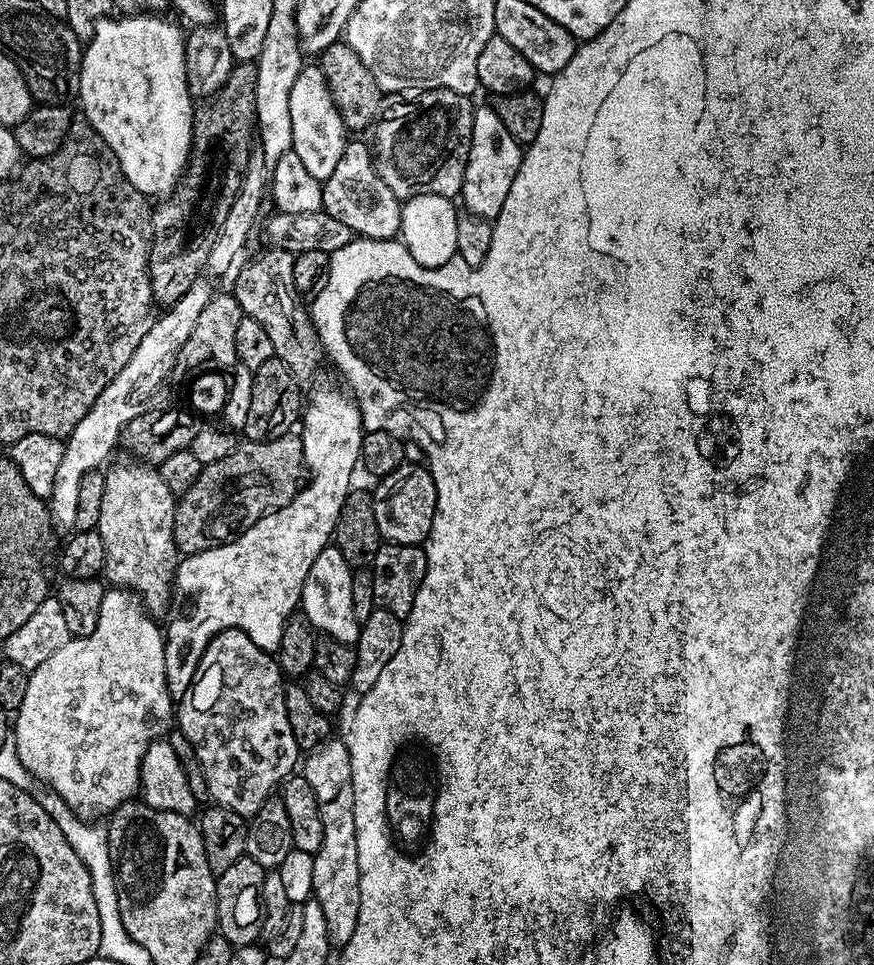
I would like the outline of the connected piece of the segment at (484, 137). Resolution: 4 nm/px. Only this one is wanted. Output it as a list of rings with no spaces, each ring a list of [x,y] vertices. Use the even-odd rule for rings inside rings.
[[[491,106],[477,107],[472,114],[472,141],[468,165],[464,171],[464,185],[460,188],[460,196],[469,213],[482,220],[492,220],[502,210],[502,202],[506,202],[506,194],[510,194],[510,186],[514,186],[514,178],[520,169],[522,146],[506,130],[502,118]]]

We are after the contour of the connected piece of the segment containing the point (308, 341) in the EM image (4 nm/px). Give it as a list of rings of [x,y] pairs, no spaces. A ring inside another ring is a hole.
[[[267,250],[257,260],[252,260],[240,273],[237,271],[234,295],[242,306],[245,316],[254,318],[266,329],[274,346],[275,359],[286,362],[288,369],[297,380],[307,382],[316,372],[322,360],[320,333],[314,325],[305,301],[294,286],[294,262],[291,252]],[[304,303],[304,304],[303,304]]]

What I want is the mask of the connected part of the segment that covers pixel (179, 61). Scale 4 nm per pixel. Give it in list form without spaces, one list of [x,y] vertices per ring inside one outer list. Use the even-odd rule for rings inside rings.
[[[124,14],[119,18],[100,21],[96,26],[94,38],[87,41],[80,58],[78,104],[84,107],[83,119],[87,120],[89,126],[94,130],[98,130],[98,134],[102,134],[102,138],[106,142],[106,146],[110,146],[110,150],[114,150],[114,158],[118,158],[118,166],[122,166],[122,174],[126,174],[126,178],[130,178],[130,186],[134,186],[143,196],[149,198],[164,198],[175,190],[180,182],[180,177],[184,175],[184,169],[188,167],[188,157],[192,154],[194,97],[191,90],[188,89],[186,76],[186,50],[184,49],[186,32],[185,29],[180,29],[174,21],[167,20],[166,17],[160,15],[164,14]]]

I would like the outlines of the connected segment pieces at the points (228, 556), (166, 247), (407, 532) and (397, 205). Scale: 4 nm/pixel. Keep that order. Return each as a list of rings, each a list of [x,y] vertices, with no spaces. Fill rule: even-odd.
[[[343,387],[340,388],[316,388],[312,392],[312,397],[310,397],[309,400],[307,397],[306,403],[303,405],[302,428],[304,424],[304,432],[301,431],[299,437],[302,446],[304,447],[304,462],[307,471],[310,473],[310,479],[301,487],[300,491],[297,492],[296,497],[284,503],[284,505],[277,508],[275,512],[267,512],[257,524],[250,526],[244,532],[241,532],[235,540],[227,540],[226,543],[214,546],[210,550],[202,550],[201,552],[193,552],[185,555],[183,559],[177,563],[174,588],[179,595],[181,592],[184,596],[192,596],[192,616],[184,616],[181,620],[172,620],[169,622],[168,628],[166,624],[166,643],[164,646],[164,649],[166,650],[166,682],[168,683],[168,689],[170,690],[173,701],[178,702],[187,694],[189,688],[192,687],[192,682],[195,680],[200,666],[200,653],[203,652],[204,647],[206,647],[223,628],[237,628],[238,630],[242,630],[248,635],[250,642],[254,642],[254,646],[258,646],[264,652],[271,652],[274,654],[278,650],[284,623],[292,617],[293,612],[300,608],[300,595],[302,594],[302,586],[306,582],[306,574],[310,574],[310,566],[314,566],[314,558],[318,558],[318,554],[322,554],[322,550],[329,547],[330,541],[333,539],[336,523],[338,522],[338,514],[342,510],[342,502],[350,491],[350,485],[348,485],[348,483],[352,480],[352,471],[354,471],[355,468],[358,468],[358,465],[360,464],[360,447],[364,441],[366,425],[362,422],[360,408],[357,406],[355,399],[353,399]]]
[[[220,128],[218,134],[212,134],[212,140],[208,142],[208,154],[206,154],[206,166],[204,172],[200,172],[200,184],[196,198],[192,202],[192,208],[186,216],[186,220],[178,228],[160,228],[158,232],[152,232],[152,249],[148,251],[148,272],[152,275],[152,294],[157,301],[164,306],[176,304],[197,283],[196,276],[208,267],[210,250],[220,233],[222,222],[226,214],[234,206],[234,202],[240,193],[240,187],[244,180],[236,180],[238,186],[224,186],[228,174],[228,152],[226,152],[226,128]],[[176,246],[176,250],[174,250]],[[174,260],[184,260],[184,264],[178,270],[172,270]],[[176,272],[178,276],[168,276]]]
[[[403,463],[398,470],[394,470],[390,475],[383,477],[380,484],[372,492],[374,502],[374,518],[378,518],[378,530],[385,541],[394,544],[419,544],[430,536],[430,526],[434,522],[436,513],[436,490],[431,471],[423,463]]]
[[[360,138],[349,139],[342,150],[342,158],[338,158],[338,166],[334,166],[334,174],[323,181],[324,207],[342,226],[350,226],[357,237],[365,240],[390,240],[400,232],[401,201],[378,178],[376,167],[372,161],[372,152],[367,143]]]

